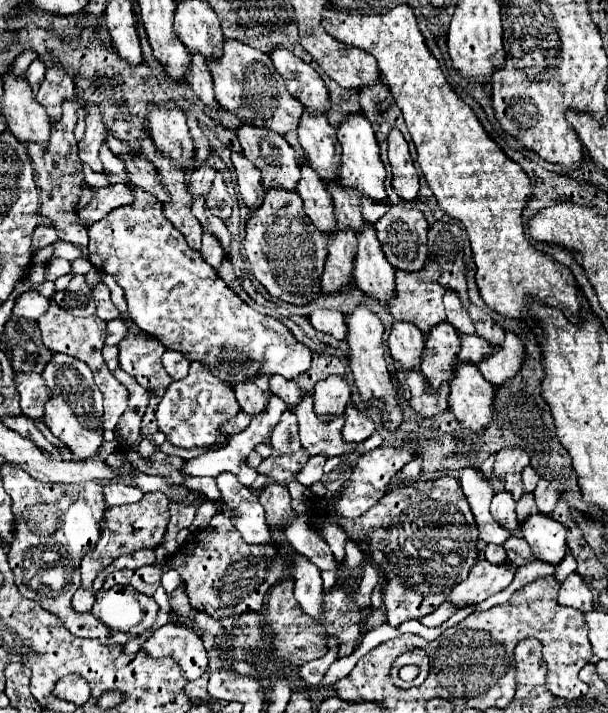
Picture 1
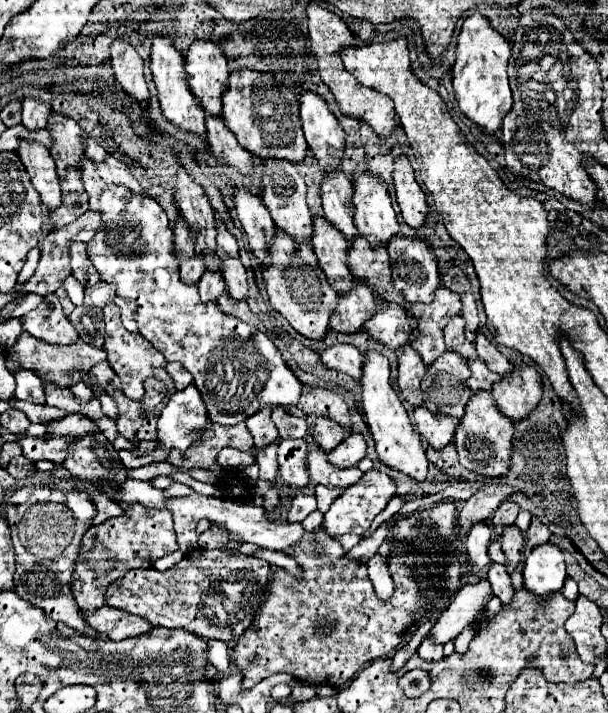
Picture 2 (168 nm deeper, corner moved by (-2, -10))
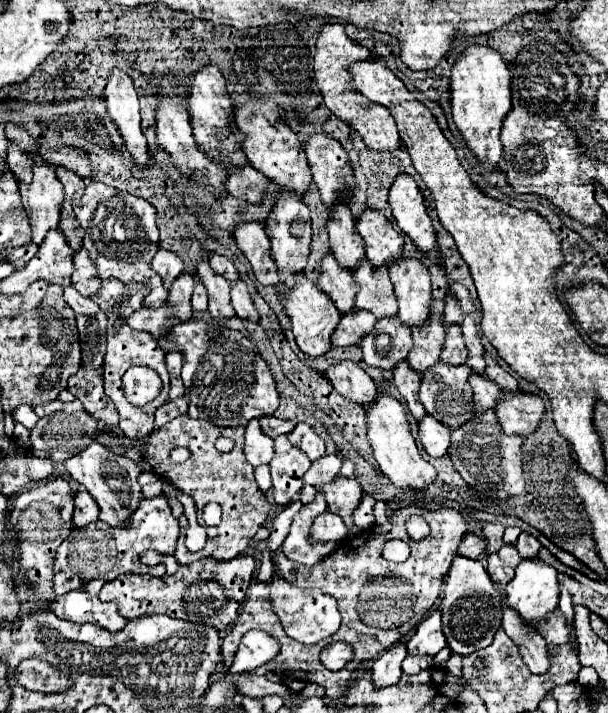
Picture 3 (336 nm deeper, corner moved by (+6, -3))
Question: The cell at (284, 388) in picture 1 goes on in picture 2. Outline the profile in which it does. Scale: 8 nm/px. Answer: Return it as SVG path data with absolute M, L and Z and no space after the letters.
M274 407L272 419L282 439L298 439L298 437L304 437L308 431L308 423L302 417L290 415L286 407Z

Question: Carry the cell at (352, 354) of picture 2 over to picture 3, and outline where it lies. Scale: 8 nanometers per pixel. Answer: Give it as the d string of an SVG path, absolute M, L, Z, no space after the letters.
M340 362L332 368L328 368L326 378L332 382L334 390L352 400L354 404L360 404L364 408L368 408L372 404L372 400L376 400L376 386L372 382L372 378L354 362Z

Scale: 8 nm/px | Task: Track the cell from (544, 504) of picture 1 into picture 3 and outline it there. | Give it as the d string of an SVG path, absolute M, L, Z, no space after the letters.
M520 534L518 542L516 542L516 550L522 558L536 558L538 552L540 552L540 542L534 538L534 536L528 536L528 534Z

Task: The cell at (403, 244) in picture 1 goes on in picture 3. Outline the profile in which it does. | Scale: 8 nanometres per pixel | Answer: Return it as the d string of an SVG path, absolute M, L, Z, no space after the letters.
M402 258L400 264L392 264L390 280L398 300L398 320L408 328L420 328L430 316L432 302L428 268L420 260Z

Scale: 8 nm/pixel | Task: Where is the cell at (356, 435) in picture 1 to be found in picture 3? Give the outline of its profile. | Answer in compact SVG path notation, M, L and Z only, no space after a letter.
M338 452L332 456L322 456L320 460L312 462L310 470L304 474L304 484L322 488L324 484L328 484L328 480L334 480L338 476L342 462L344 462L344 458Z

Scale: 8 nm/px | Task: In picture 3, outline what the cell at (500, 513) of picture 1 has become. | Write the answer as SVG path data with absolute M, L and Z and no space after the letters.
M506 544L504 548L500 548L500 552L488 556L488 568L486 570L492 576L492 582L496 582L498 586L506 586L512 580L518 564L520 564L520 556L518 556L516 548Z

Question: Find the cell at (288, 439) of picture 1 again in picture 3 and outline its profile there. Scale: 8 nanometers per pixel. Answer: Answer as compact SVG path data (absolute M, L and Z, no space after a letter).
M286 436L276 438L276 456L270 464L270 470L274 482L272 496L278 506L286 506L298 496L300 488L304 486L302 476L310 464L312 462L308 456L304 456L304 452L300 452L300 448L292 448L292 444L288 444Z

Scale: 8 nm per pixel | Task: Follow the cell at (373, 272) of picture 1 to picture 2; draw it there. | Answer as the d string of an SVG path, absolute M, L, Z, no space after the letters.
M380 295L374 297L376 297L376 313L372 313L372 317L364 323L364 329L374 339L382 341L392 351L396 351L408 343L410 323L406 319L406 311L396 303L388 303Z

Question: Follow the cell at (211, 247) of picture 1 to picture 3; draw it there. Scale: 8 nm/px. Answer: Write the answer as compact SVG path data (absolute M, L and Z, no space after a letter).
M200 282L196 284L194 294L192 294L192 308L198 312L204 312L208 308L208 294L206 294L204 284L200 284Z

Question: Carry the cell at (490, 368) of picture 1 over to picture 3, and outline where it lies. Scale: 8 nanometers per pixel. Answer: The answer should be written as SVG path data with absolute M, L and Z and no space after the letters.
M508 392L506 398L496 406L496 416L508 436L530 436L544 420L544 402L540 396Z

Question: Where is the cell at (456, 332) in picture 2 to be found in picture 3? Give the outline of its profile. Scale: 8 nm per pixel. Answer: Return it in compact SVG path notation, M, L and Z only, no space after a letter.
M452 326L446 330L446 342L444 342L444 350L442 350L442 360L446 364L452 364L452 366L460 366L460 364L466 364L466 358L468 358L468 352L466 352L466 346L464 346L464 338L462 338L462 330L460 326Z

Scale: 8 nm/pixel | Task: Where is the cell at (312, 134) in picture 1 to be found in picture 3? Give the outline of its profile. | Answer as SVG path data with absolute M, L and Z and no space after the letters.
M336 204L328 220L330 244L336 262L354 272L360 268L360 260L364 260L364 240L356 230L356 220L346 204Z

